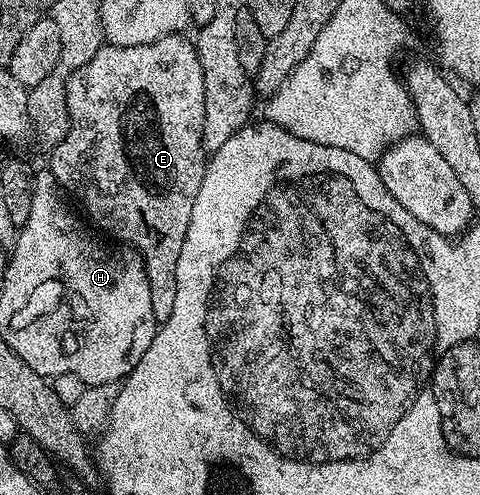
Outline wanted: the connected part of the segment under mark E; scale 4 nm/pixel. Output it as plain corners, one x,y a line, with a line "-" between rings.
183,34
163,36
145,46
104,43
85,66
71,73
65,90
71,125
65,138
49,152
49,171
68,197
79,199
80,206
87,211
86,219
138,252
149,278
153,314
159,322
173,314
177,258
181,258
181,246
185,246
193,202
197,190
201,190
209,159
203,146
205,74
194,43
185,37

